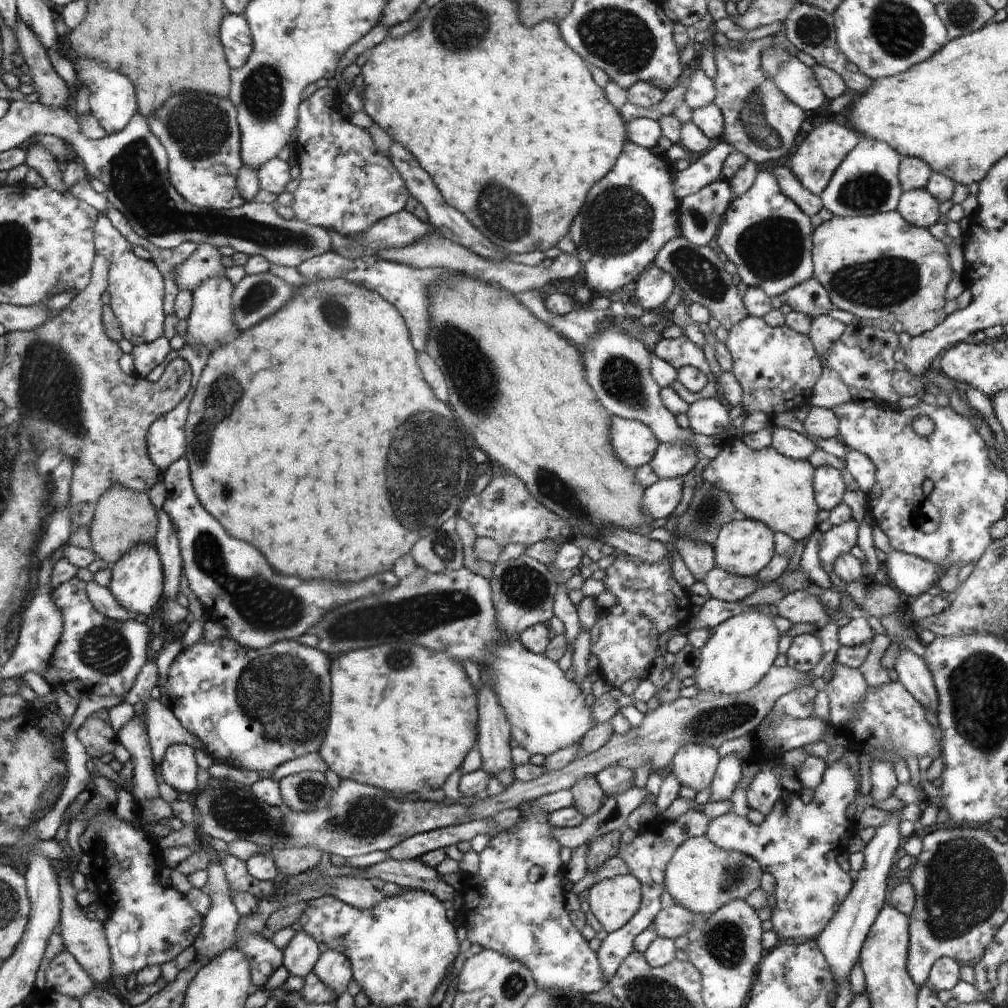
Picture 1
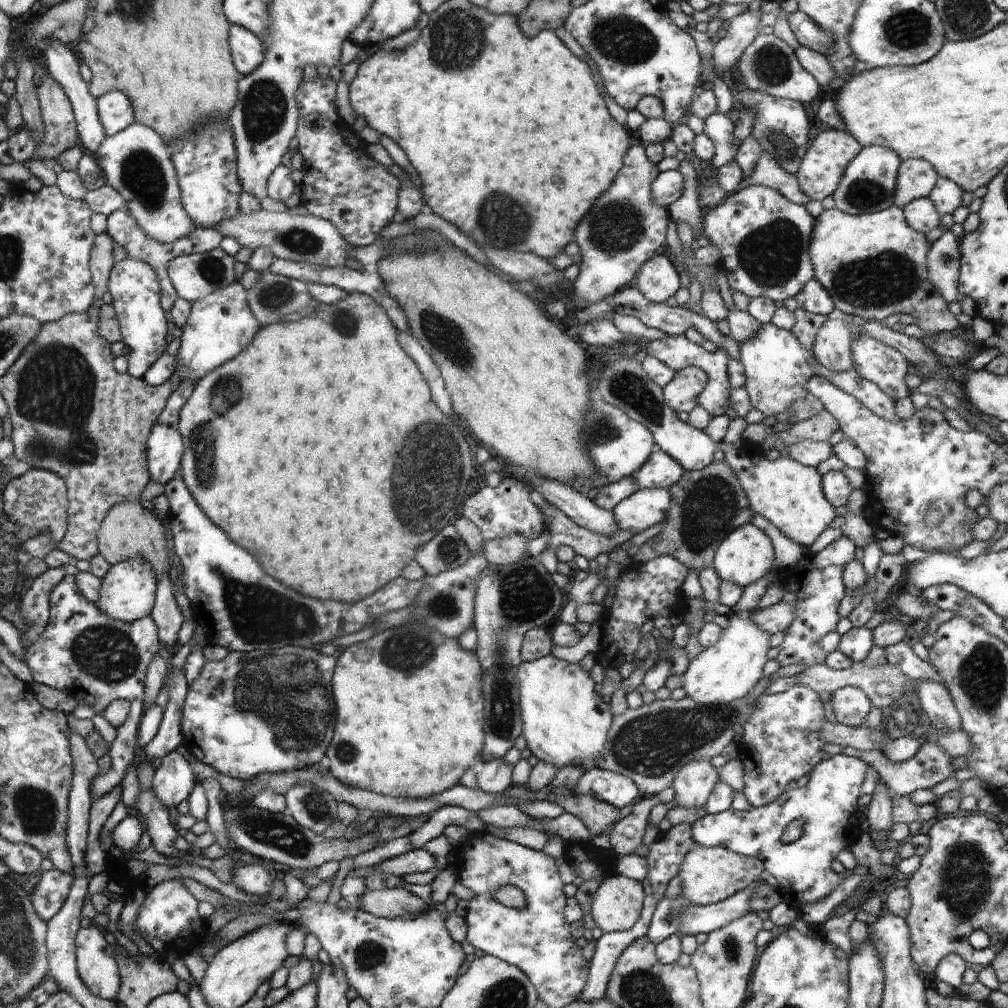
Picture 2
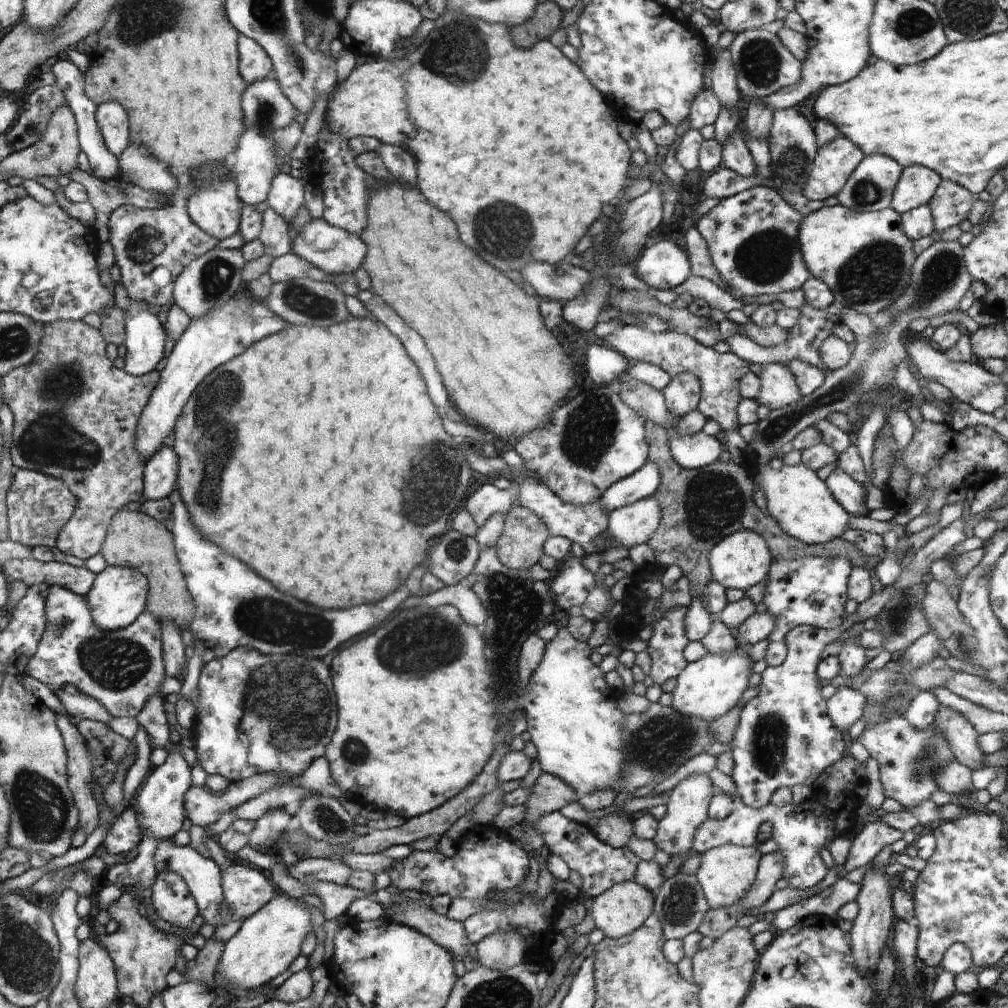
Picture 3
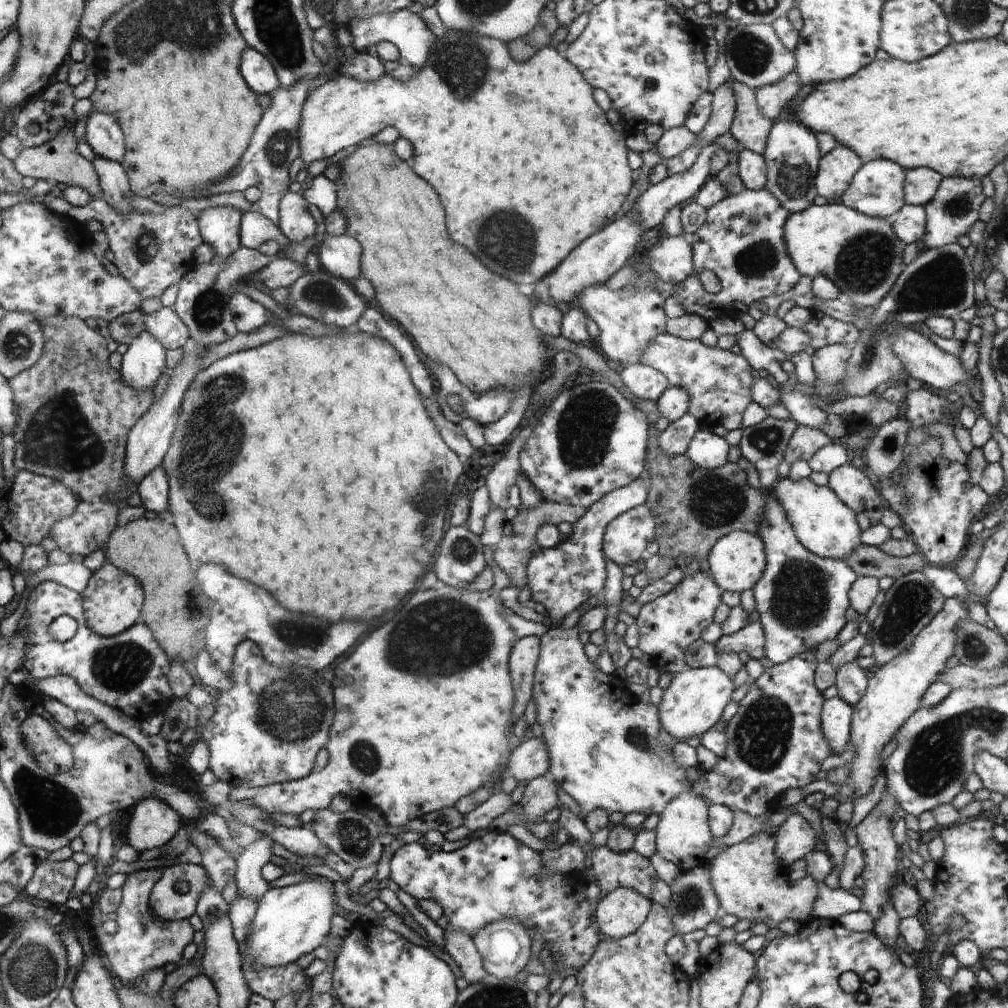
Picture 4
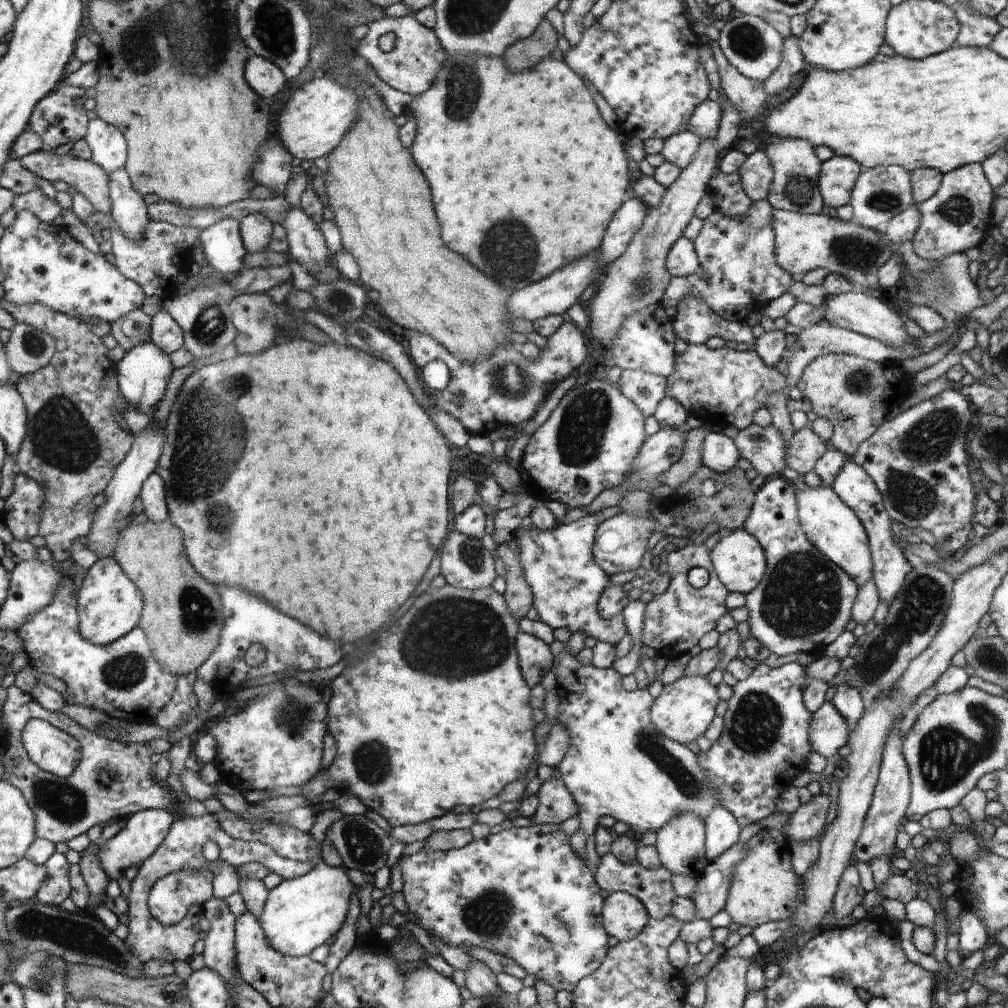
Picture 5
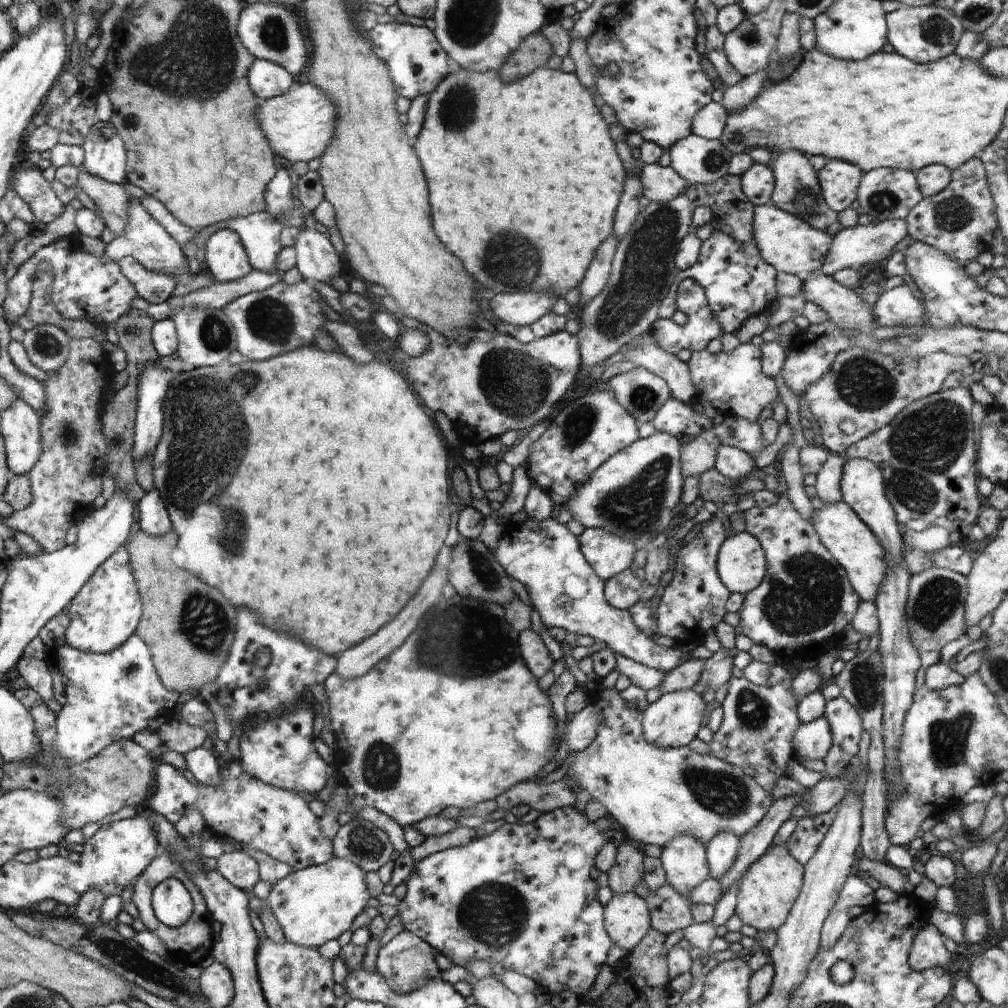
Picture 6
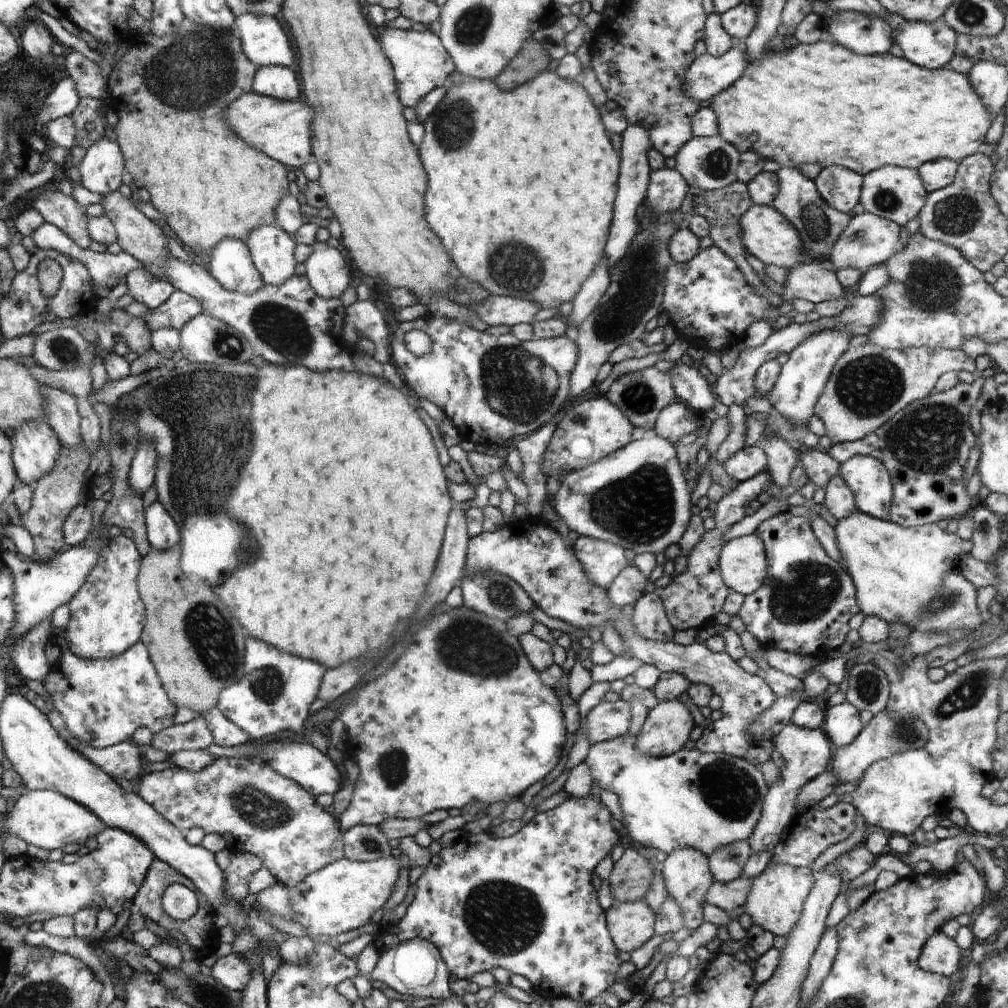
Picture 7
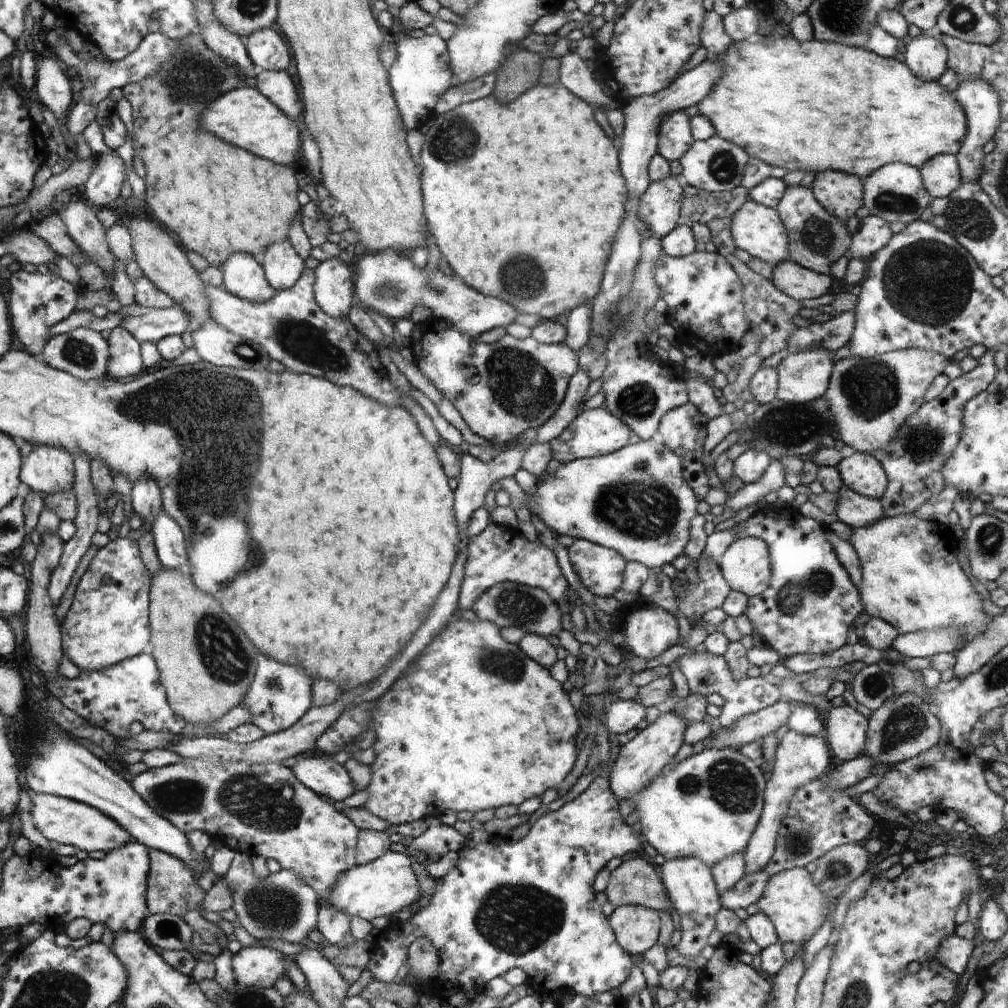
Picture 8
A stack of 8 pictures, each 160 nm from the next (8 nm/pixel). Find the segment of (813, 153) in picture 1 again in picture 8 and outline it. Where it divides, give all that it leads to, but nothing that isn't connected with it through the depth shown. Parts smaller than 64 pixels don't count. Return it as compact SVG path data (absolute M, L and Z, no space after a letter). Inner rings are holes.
M840 171L817 172L811 189L826 212L845 223L863 206L863 180L856 175Z

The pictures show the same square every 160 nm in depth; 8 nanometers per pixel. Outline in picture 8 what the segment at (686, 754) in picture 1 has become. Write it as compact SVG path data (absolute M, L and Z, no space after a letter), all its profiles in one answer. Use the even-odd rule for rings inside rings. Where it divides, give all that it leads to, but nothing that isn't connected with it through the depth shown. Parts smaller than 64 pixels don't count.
M696 857L668 859L661 868L661 881L665 885L667 896L680 916L681 926L676 935L675 947L678 954L696 958L707 945L708 936L716 926L715 916L723 907L711 868Z

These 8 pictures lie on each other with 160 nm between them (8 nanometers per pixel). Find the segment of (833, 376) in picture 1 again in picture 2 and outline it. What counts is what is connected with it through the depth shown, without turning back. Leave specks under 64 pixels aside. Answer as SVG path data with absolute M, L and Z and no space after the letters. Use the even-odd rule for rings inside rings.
M826 318L812 346L813 357L832 372L847 372L852 366L852 332L846 320Z

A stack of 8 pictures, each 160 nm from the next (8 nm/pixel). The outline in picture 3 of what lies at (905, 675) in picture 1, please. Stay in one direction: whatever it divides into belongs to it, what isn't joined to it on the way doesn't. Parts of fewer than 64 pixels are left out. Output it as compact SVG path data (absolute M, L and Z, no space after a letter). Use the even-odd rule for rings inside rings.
M940 704L934 724L942 732L959 764L966 766L970 772L984 767L985 754L978 744L979 734L964 715Z

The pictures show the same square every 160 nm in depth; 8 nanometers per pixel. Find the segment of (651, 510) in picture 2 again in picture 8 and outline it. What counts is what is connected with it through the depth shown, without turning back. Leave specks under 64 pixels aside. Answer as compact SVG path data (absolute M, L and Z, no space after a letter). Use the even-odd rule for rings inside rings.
M574 539L567 549L574 572L594 596L614 597L622 592L626 564L631 560L584 539Z

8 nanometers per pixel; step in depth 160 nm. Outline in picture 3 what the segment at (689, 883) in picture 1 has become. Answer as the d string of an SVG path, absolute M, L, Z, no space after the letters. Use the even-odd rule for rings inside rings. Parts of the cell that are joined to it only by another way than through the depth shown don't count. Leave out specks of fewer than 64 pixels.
M725 844L708 849L702 856L700 867L695 874L702 887L710 909L732 907L741 901L756 880L759 860L763 854L754 847Z

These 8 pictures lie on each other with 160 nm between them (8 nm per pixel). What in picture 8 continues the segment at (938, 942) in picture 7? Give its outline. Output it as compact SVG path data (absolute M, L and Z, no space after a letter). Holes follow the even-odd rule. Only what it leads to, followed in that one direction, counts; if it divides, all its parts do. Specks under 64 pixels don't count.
M956 933L948 935L937 951L937 959L948 970L955 972L958 976L966 970L966 964L970 960L970 954L974 950L974 943L971 940L960 938Z

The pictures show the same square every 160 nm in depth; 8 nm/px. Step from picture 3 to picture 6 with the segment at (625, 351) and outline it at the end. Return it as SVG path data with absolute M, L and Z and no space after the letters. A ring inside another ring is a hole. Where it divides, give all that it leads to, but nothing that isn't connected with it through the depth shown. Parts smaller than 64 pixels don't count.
M741 343L734 350L720 354L710 354L706 349L701 351L692 351L691 357L687 361L691 379L694 386L697 388L697 400L701 401L703 398L710 400L710 404L715 410L722 410L726 417L740 417L756 422L760 412L770 404L770 402L777 402L779 400L778 387L776 381L769 376L763 374L761 369L761 348L753 343Z

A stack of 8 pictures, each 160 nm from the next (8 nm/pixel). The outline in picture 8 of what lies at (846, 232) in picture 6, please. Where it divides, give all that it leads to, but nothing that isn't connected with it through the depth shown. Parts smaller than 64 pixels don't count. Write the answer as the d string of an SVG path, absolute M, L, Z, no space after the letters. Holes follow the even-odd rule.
M869 215L860 220L860 226L851 235L850 252L854 258L869 262L881 248L887 246L892 235L889 222Z

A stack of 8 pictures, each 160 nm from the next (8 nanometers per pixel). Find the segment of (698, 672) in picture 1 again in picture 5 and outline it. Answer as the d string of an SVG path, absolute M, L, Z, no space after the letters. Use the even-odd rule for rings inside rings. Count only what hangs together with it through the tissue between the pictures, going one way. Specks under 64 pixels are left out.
M683 676L671 684L663 685L663 691L654 699L650 707L650 720L660 734L687 746L692 740L705 734L716 716L719 700L716 685L711 677Z

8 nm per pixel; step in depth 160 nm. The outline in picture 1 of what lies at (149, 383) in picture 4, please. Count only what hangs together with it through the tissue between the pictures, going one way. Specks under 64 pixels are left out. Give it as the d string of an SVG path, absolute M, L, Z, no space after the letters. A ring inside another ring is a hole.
M101 215L96 222L96 254L105 256L111 264L109 268L110 303L113 313L116 315L123 338L130 340L133 345L150 343L160 339L164 334L164 316L162 312L162 298L164 294L164 274L158 271L158 267L148 257L136 258L132 254L132 246L128 244L125 236L114 228L112 221L106 215Z

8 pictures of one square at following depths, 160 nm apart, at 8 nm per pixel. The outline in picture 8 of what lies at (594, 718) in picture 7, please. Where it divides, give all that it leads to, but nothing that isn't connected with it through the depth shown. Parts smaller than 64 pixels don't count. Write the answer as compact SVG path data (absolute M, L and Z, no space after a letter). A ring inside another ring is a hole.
M612 698L606 702L606 724L610 735L620 735L636 728L645 719L646 709L636 701L621 701Z

